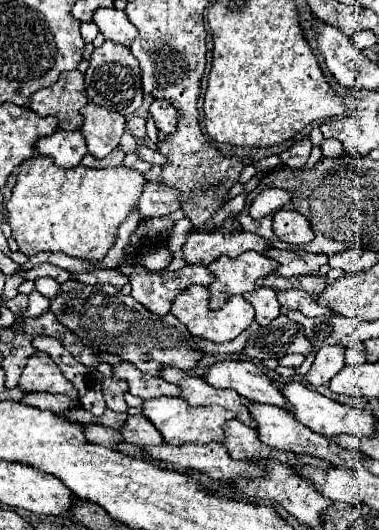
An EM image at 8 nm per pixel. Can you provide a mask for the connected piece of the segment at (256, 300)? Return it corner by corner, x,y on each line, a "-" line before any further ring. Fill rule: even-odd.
257,287
255,291
251,293
245,293
243,295
245,301
249,301
255,309
255,321
259,325
269,325
279,313
281,313
281,305
277,301
277,293
275,289
269,289
269,287

